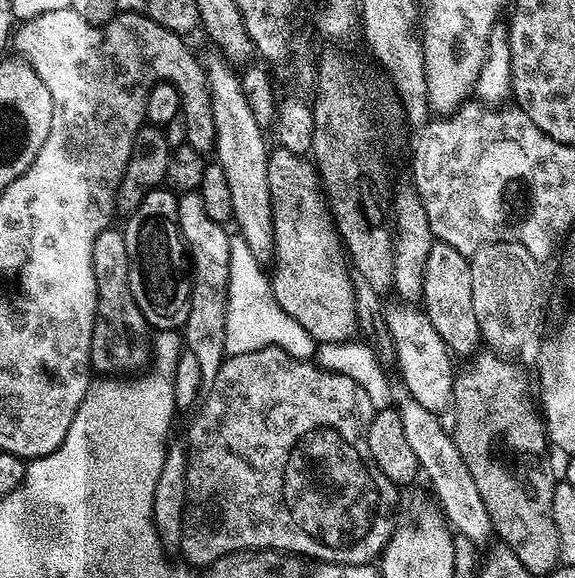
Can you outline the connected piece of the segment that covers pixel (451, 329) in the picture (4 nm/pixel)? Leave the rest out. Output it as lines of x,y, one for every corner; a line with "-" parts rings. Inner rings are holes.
433,243
430,258
426,258
424,267
422,304
432,325
449,349
466,352
475,348
480,338
479,326
482,324
472,305
472,266
469,257
454,250
454,246

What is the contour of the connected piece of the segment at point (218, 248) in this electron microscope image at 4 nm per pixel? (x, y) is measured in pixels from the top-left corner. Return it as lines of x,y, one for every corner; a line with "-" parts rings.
188,190
176,202
178,226
184,235
192,261
192,305
182,329
183,347
195,355
201,366
201,378
210,386
226,355
227,283
230,273
230,232
223,223
210,218
199,191

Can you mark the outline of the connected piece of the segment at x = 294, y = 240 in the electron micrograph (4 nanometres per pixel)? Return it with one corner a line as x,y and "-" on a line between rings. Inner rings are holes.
272,158
268,162
272,221
277,232
276,273
270,276
273,296
278,306
320,344
351,341
358,332
355,294
348,273
350,264
336,233
330,205
318,183
317,169
304,158
286,159

